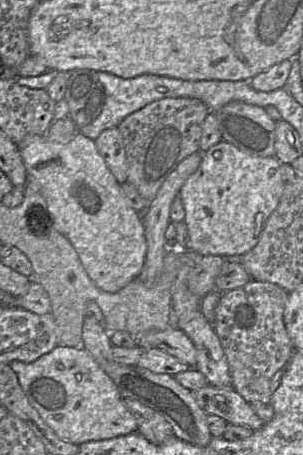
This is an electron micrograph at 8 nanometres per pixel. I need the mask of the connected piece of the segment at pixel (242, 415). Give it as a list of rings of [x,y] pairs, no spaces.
[[[211,384],[193,392],[198,405],[207,415],[216,415],[230,424],[245,426],[253,431],[265,423],[234,388],[219,388]]]

